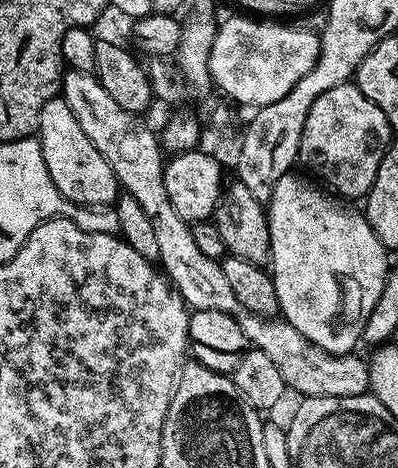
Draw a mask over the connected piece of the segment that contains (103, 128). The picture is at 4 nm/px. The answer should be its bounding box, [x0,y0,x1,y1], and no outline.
[63,71,369,397]

